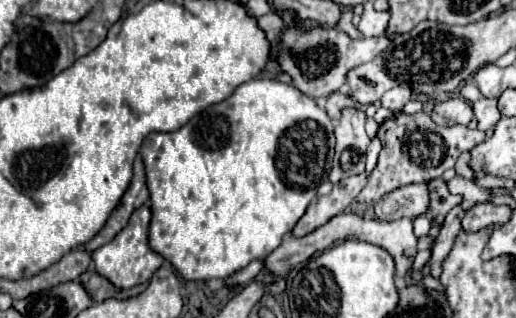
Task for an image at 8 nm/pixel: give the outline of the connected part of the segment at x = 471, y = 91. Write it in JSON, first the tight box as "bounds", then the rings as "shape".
{"bounds":[460,81,480,101],"shape":[[[466,81],[460,89],[460,95],[466,99],[466,101],[478,101],[480,99],[480,93],[478,93],[478,87],[474,85],[474,81]]]}

